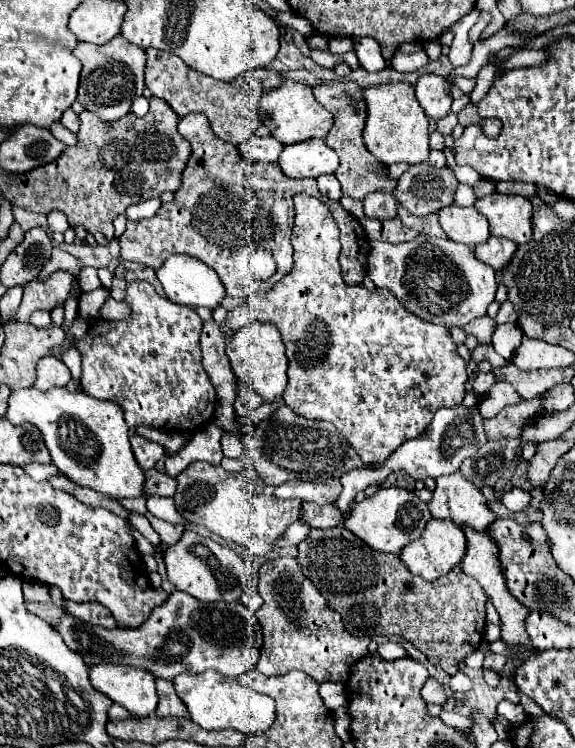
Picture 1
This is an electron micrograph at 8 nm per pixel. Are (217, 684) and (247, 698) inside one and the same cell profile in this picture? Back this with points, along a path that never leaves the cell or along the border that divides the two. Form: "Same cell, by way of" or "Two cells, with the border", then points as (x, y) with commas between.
Same cell, by way of (231, 691)

